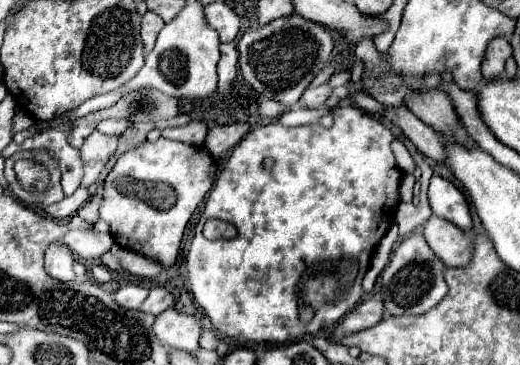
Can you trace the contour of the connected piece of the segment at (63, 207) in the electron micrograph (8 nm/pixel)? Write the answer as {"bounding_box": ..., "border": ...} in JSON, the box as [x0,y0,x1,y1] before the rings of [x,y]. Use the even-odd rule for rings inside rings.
{"bounding_box":[41,187,89,219],"border":[[[79,187],[71,197],[65,197],[63,201],[53,203],[53,205],[41,205],[41,209],[43,209],[47,215],[51,215],[51,217],[65,219],[65,217],[71,217],[87,199],[89,199],[87,189],[81,189],[81,187]]]}

